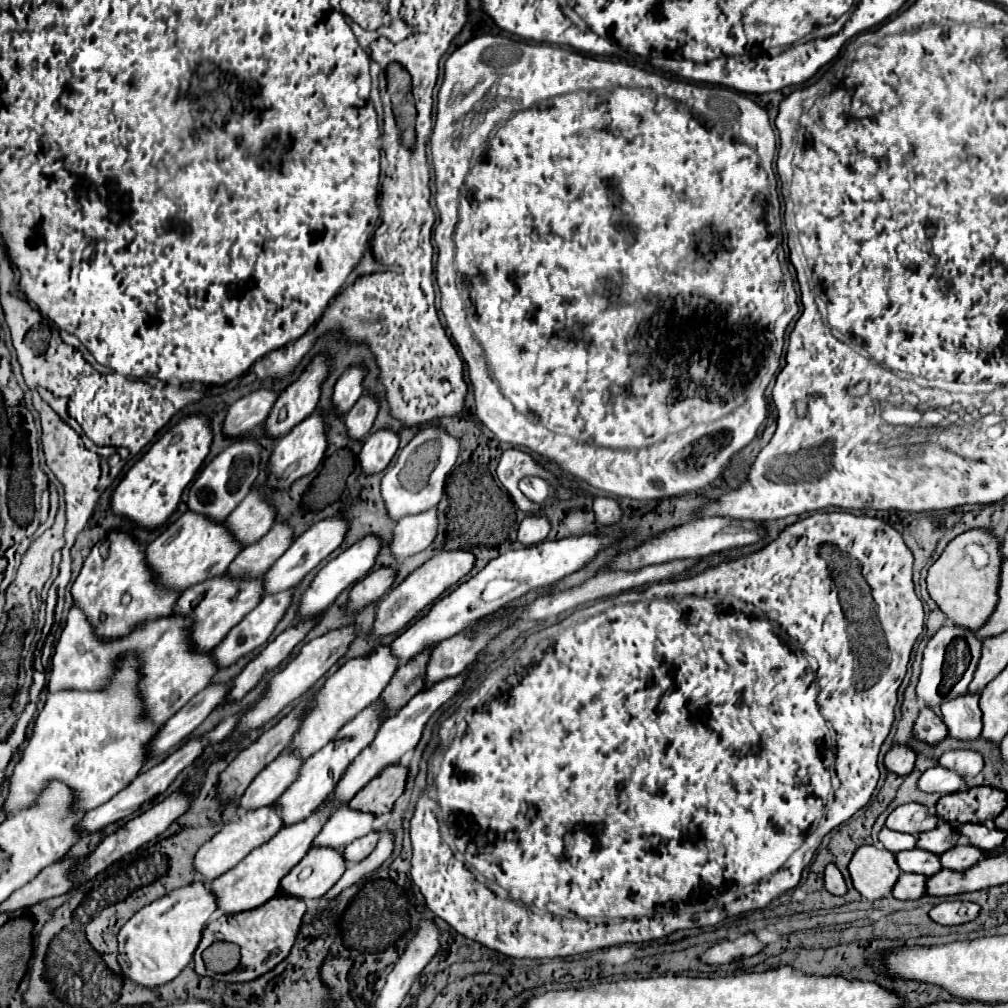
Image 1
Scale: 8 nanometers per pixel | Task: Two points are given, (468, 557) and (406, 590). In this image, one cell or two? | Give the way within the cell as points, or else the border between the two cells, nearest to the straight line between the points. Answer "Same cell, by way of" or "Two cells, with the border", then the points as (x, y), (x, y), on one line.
Same cell, by way of (414, 585)

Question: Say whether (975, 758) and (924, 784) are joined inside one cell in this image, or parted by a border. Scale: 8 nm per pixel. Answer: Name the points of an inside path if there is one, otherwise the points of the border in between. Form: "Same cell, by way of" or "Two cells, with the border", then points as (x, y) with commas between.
Two cells, with the border (938, 764), (942, 765), (942, 768), (950, 769), (951, 771), (957, 772), (960, 776), (965, 776), (968, 779)

